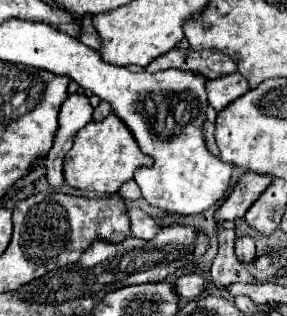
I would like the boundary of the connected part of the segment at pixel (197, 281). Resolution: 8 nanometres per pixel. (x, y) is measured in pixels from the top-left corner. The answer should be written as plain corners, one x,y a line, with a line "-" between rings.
191,272
191,274
185,274
185,276
181,276
181,278
177,280
175,290
177,290
177,294
183,296
185,300
195,300
195,298
199,298
199,296
207,290
207,286
209,286
209,282
207,282
201,274

